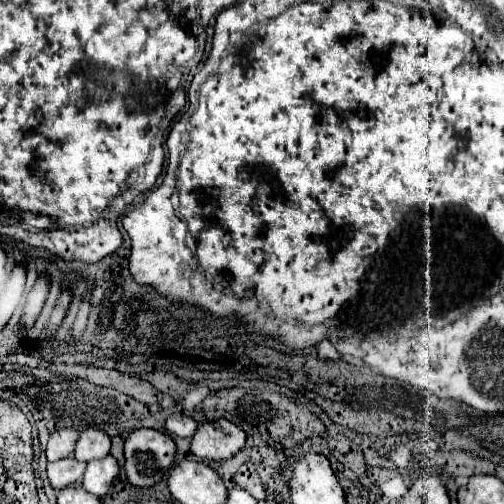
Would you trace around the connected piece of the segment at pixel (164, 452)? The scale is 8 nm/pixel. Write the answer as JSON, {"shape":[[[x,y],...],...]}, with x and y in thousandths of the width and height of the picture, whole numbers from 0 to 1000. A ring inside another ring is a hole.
{"shape":[[[278,849],[250,869],[246,905],[250,905],[250,944],[258,960],[302,964],[317,956],[337,933],[349,905],[349,881],[325,857]]]}

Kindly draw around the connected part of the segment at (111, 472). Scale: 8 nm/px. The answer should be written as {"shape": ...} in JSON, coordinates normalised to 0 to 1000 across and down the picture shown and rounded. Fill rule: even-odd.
{"shape":[[[214,901],[210,909],[183,913],[183,917],[175,917],[163,960],[179,980],[190,980],[202,988],[222,968],[222,956],[234,944],[234,933],[238,933],[234,913],[222,901]]]}

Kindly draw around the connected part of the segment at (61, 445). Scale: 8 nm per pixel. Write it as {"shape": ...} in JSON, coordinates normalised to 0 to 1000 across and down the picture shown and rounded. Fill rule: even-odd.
{"shape":[[[119,849],[103,857],[95,873],[95,889],[91,889],[95,913],[119,913],[119,909],[143,905],[151,869],[155,869],[155,857],[147,849]]]}

